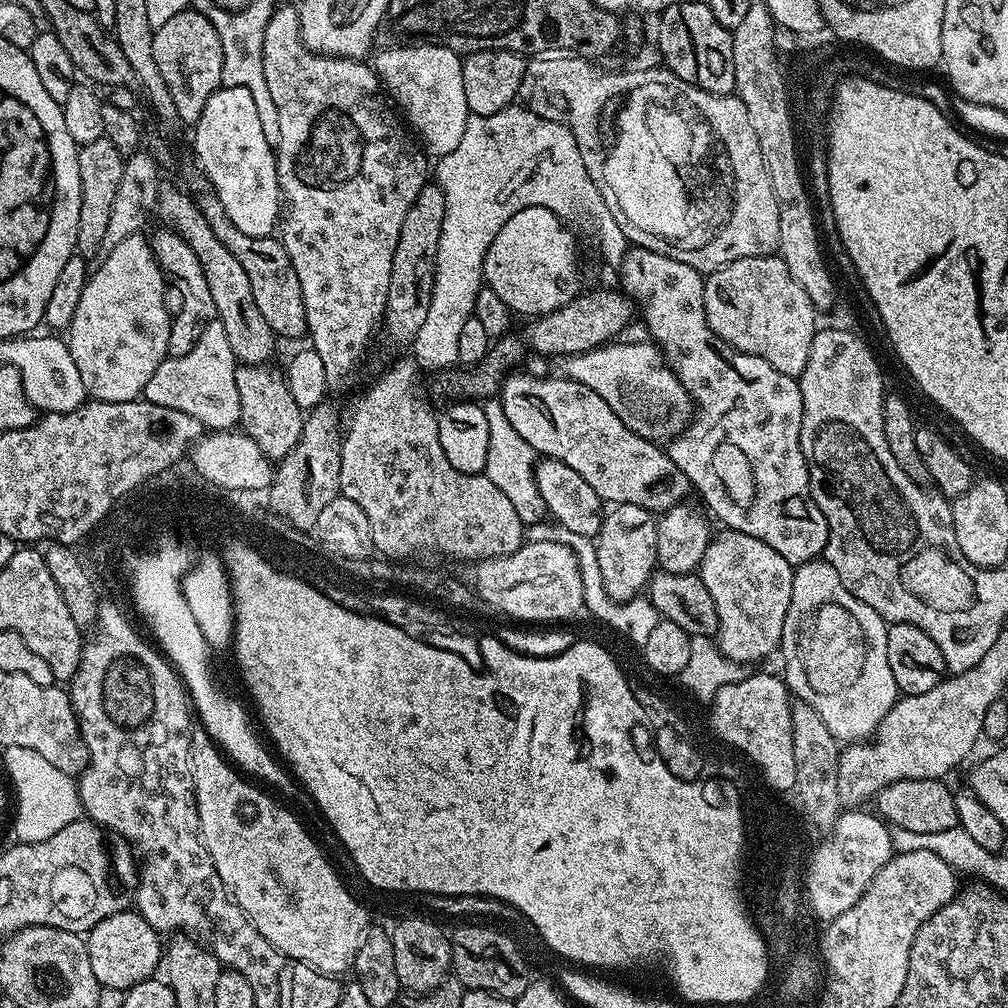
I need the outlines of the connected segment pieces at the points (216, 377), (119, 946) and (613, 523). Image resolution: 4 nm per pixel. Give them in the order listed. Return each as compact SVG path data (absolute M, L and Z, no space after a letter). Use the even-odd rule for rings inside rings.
M210 320L202 338L190 350L190 354L168 356L154 370L150 382L146 382L143 399L158 406L170 406L198 418L208 430L232 430L240 423L240 403L238 402L238 382L236 370L238 361L230 350L226 339L226 330L222 330L220 321Z
M125 910L102 918L98 926L86 933L86 943L90 956L90 967L94 978L98 978L101 988L113 988L127 992L138 986L138 982L153 979L162 964L162 936L155 932L135 910Z
M630 504L615 505L605 515L599 534L594 538L602 584L606 594L616 601L639 597L647 589L649 579L657 571L657 517L650 509ZM613 511L613 512L612 512Z

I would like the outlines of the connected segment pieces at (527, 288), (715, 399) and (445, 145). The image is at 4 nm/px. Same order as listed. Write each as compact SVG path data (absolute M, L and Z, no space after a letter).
M530 206L526 210L518 210L498 234L494 234L494 242L490 242L490 250L486 250L484 259L484 282L488 289L517 317L535 318L545 316L562 306L569 304L574 297L580 295L580 260L576 257L576 240L567 228L565 221L556 216L548 208Z
M632 246L629 247L627 254L625 254L622 262L618 265L618 272L620 272L621 284L619 284L619 287L625 296L631 298L633 305L638 309L639 319L640 316L644 319L644 324L648 327L649 334L653 336L649 337L654 341L656 347L664 353L664 359L668 367L681 380L682 386L688 387L688 393L692 395L696 407L692 423L689 424L688 429L681 436L676 437L675 440L667 445L666 451L668 456L673 459L675 465L678 466L678 470L682 470L682 474L686 474L689 485L694 489L694 492L697 492L708 503L709 509L707 508L707 511L713 517L716 515L724 523L723 527L725 529L741 532L742 534L750 534L750 538L758 538L762 542L766 542L766 546L778 550L778 554L782 554L782 558L786 558L786 562L790 562L794 566L804 564L807 560L823 557L824 548L828 544L828 519L824 517L822 510L818 510L818 502L814 502L812 491L810 490L808 463L802 454L800 435L802 434L804 403L802 402L802 390L797 377L782 374L782 370L770 366L770 362L766 362L766 358L758 358L754 354L746 354L745 352L739 352L737 348L731 348L721 336L714 334L704 309L705 277L698 270L694 270L694 266L686 266L686 262L678 262L666 254L658 254L645 248Z
M414 44L403 48L380 48L375 56L374 71L380 78L383 91L391 97L394 104L396 99L397 109L404 108L403 119L418 137L423 151L429 157L439 158L450 154L450 150L455 150L458 142L462 142L462 134L466 134L466 122L470 115L466 106L466 86L462 86L464 61L458 53L441 44Z

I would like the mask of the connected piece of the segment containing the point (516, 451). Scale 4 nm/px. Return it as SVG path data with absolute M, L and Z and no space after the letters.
M485 399L482 407L486 414L486 426L490 434L483 475L488 476L490 482L494 482L494 486L498 486L498 490L502 490L502 494L506 494L506 498L510 498L510 503L513 504L518 518L525 525L544 522L548 511L546 502L542 502L536 485L538 453L531 448L525 438L518 434L518 431L510 426L510 421L503 413L503 406L499 399Z

